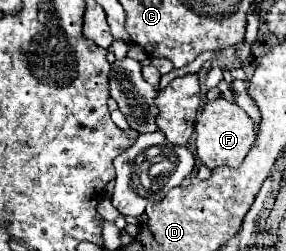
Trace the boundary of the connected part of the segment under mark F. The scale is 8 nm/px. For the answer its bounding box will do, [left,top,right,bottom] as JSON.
[195,95,255,169]

